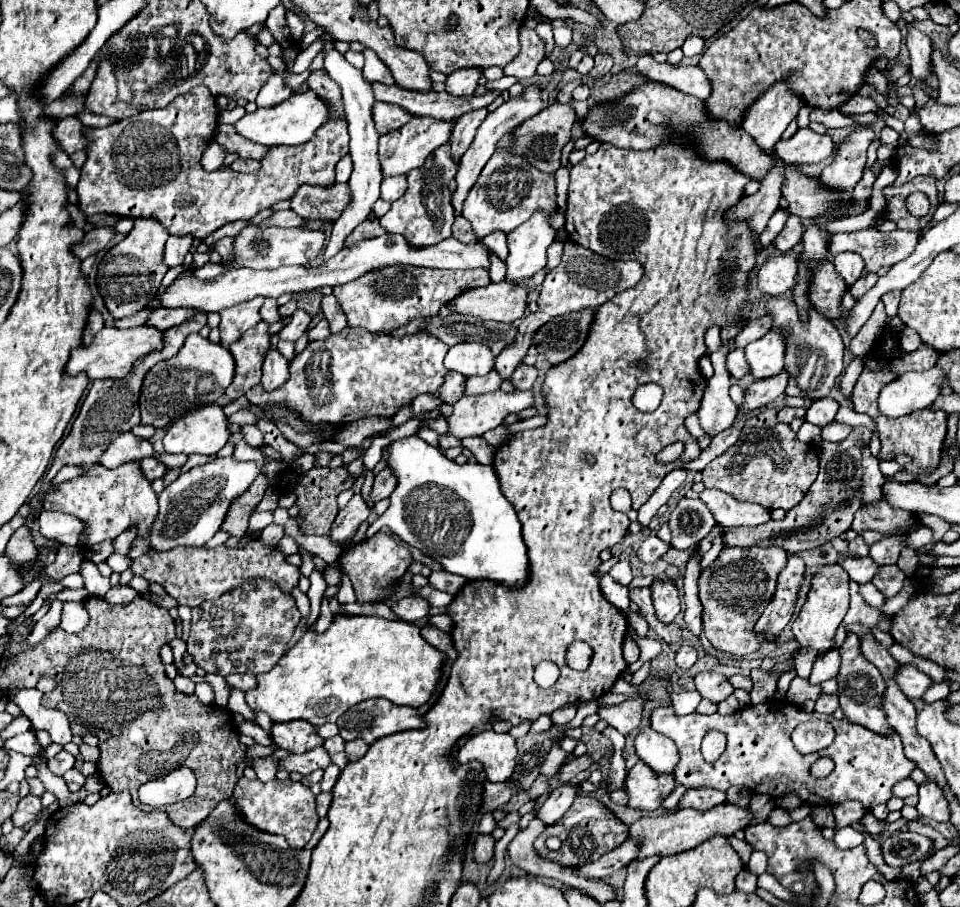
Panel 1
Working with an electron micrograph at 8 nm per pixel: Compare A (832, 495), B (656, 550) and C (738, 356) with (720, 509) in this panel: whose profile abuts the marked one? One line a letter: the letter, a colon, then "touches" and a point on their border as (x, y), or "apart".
A: touches (747, 525)
B: apart
C: apart

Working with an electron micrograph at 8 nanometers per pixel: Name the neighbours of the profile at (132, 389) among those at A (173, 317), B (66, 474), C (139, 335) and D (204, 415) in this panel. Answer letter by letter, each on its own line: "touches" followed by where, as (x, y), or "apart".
A: touches (182, 322)
B: touches (74, 465)
C: touches (134, 362)
D: apart

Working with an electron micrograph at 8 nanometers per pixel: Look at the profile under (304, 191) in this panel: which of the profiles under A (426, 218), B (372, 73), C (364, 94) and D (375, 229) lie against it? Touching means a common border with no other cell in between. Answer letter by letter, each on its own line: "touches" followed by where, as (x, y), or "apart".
A: apart
B: apart
C: touches (346, 202)
D: apart

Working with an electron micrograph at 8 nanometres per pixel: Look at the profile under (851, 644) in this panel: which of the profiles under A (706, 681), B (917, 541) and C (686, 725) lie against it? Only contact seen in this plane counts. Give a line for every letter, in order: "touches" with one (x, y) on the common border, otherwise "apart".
A: apart
B: apart
C: touches (866, 727)

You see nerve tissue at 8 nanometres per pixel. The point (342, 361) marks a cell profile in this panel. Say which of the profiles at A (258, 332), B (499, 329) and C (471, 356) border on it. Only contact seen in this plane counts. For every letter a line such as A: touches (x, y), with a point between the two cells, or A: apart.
A: touches (251, 388)
B: touches (418, 330)
C: touches (444, 358)

